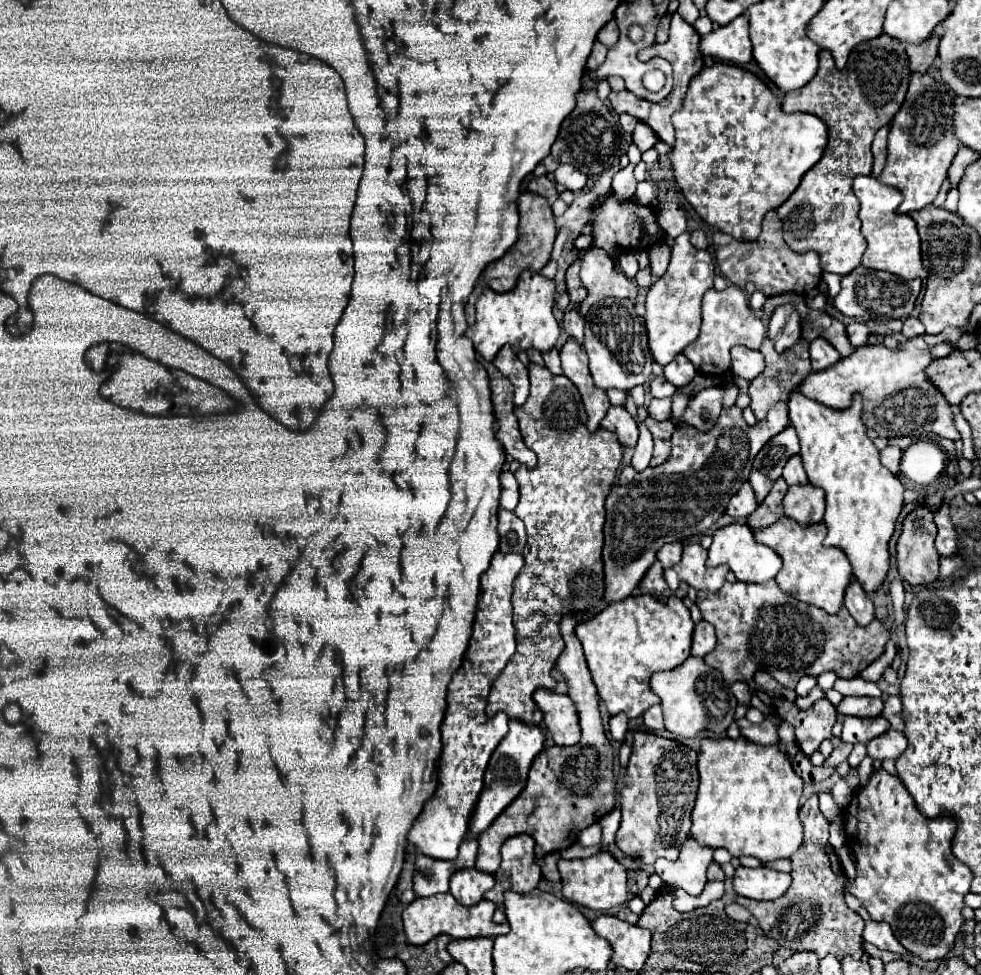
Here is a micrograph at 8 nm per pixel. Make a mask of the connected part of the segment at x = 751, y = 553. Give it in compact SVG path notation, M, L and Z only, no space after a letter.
M732 523L732 525L726 525L726 527L722 527L722 529L718 529L714 533L714 541L712 541L710 549L708 549L706 565L708 567L728 565L738 581L744 581L744 583L764 583L764 581L768 581L768 579L778 575L778 571L782 569L782 559L770 547L760 545L754 539L754 533L752 533L752 529L748 525Z

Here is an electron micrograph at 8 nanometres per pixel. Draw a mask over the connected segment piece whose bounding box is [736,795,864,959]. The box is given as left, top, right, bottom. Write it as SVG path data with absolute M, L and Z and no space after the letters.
M812 795L800 807L800 819L804 823L804 843L800 851L796 851L792 861L792 885L782 899L774 899L774 903L754 903L752 899L738 897L736 903L744 905L762 927L764 935L778 941L782 947L792 951L812 951L820 959L828 953L838 955L838 959L852 955L860 959L864 955L864 921L860 915L852 915L852 911L844 903L844 869L828 843L828 821L818 809L818 795Z

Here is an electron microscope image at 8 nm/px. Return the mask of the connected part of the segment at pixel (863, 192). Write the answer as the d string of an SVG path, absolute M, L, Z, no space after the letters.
M858 175L854 179L854 193L860 201L860 221L862 235L868 241L868 249L862 257L862 265L868 269L882 269L904 279L926 279L920 257L920 237L916 223L910 215L898 215L898 205L902 203L902 193L874 179L872 175Z

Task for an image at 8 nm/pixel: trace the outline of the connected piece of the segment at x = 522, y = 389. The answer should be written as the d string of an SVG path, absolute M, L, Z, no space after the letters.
M510 345L502 347L492 363L502 371L502 375L506 375L512 381L512 385L514 385L514 405L522 405L528 397L528 371L526 371L526 365L520 363L520 359L516 357L516 353L512 351Z

